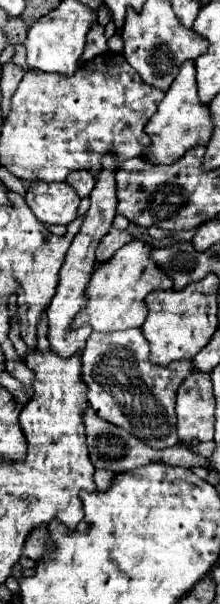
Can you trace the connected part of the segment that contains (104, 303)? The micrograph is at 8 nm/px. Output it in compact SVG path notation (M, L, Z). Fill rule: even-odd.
M132 240L122 250L118 250L108 262L100 264L88 286L86 286L86 306L76 314L72 328L78 328L78 324L90 324L94 332L116 332L116 330L128 330L128 328L140 328L142 318L146 318L146 294L154 290L170 290L172 282L162 270L158 270L150 258L150 244L144 244L140 240Z

